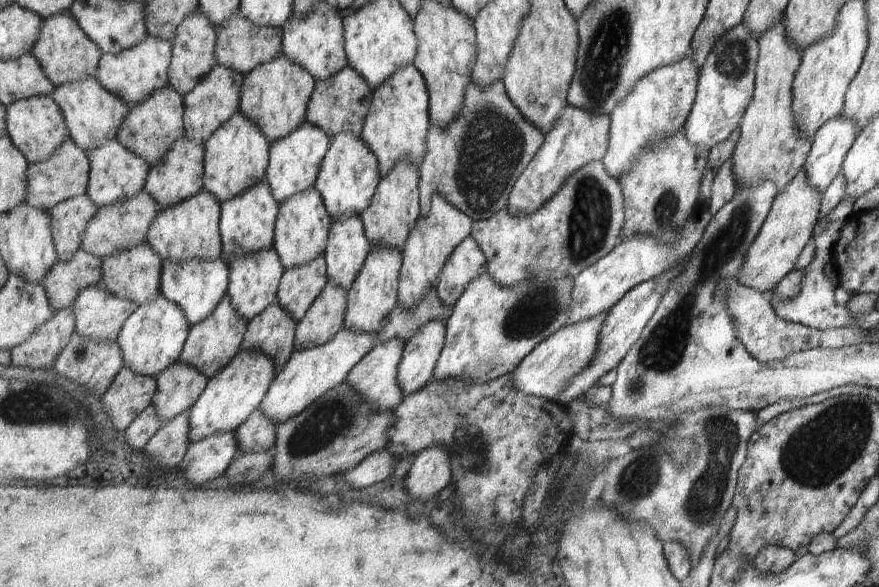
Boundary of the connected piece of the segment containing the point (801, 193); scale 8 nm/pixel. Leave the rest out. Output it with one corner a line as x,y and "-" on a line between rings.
801,169
779,194
775,193
769,214
764,218
746,254
745,264
739,269
736,281
741,286
752,288
760,293
773,291
779,280
794,269
794,262
810,239
813,226
819,219
817,214
819,214
821,196
822,192
807,184
807,176

